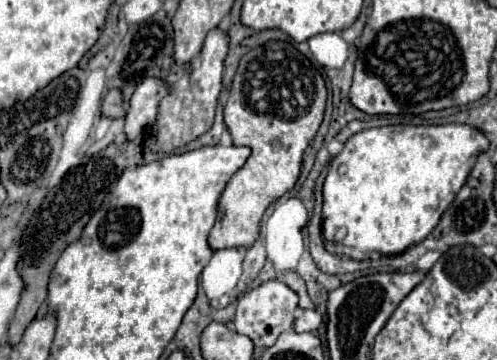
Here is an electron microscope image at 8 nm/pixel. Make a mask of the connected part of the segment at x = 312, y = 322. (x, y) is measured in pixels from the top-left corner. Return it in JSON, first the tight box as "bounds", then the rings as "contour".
{"bounds":[295,310,323,332],"contour":[[[305,310],[295,320],[295,332],[317,332],[321,322],[323,322],[323,316],[317,310]]]}

